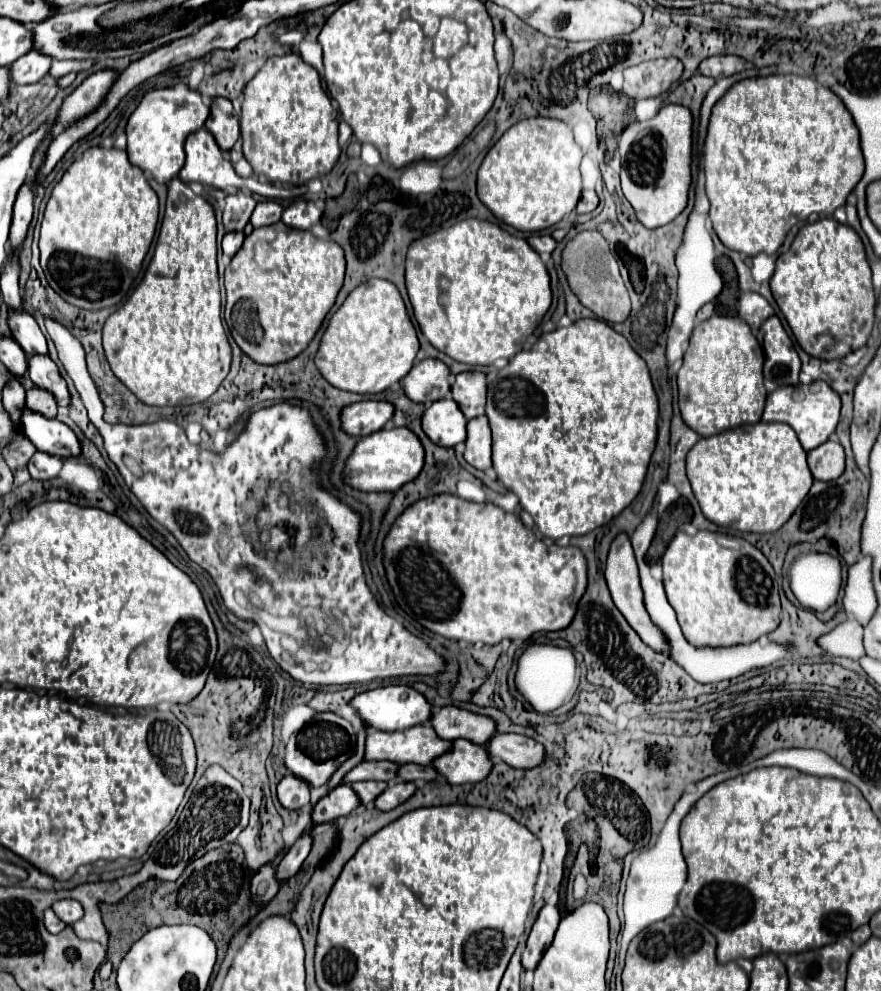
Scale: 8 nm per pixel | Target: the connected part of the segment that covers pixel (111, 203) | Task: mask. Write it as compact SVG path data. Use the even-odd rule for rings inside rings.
M90 147L84 151L82 159L74 161L66 173L62 175L62 179L58 181L58 185L52 189L52 195L48 199L48 205L46 205L46 211L44 211L44 219L42 219L42 227L40 227L40 261L42 261L42 269L44 269L44 275L48 279L48 285L64 299L68 301L70 305L76 305L80 309L104 309L104 307L112 307L116 303L120 303L134 279L138 277L140 273L140 267L142 267L142 261L150 249L150 243L154 239L154 233L156 233L156 225L158 225L158 195L154 193L154 189L148 185L144 173L140 167L134 167L130 161L128 161L128 155L126 151L120 151L116 147L112 149L102 149L102 147Z

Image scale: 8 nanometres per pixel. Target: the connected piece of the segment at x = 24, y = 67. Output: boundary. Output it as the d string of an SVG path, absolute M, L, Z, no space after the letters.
M34 49L10 65L10 77L18 85L36 83L44 75L48 75L50 65L52 65L52 57L44 57L44 53Z

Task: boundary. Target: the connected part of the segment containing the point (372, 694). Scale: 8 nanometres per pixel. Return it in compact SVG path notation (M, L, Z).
M386 685L372 691L364 691L356 695L350 705L358 709L364 725L380 731L400 731L400 729L416 727L420 723L426 723L432 717L432 705L426 701L426 697L406 685Z

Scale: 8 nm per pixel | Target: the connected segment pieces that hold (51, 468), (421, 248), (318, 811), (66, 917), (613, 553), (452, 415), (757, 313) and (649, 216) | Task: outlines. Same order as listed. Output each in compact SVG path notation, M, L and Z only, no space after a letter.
M36 451L28 463L28 471L32 475L32 479L54 479L58 477L62 469L62 459Z
M464 219L412 241L406 253L406 289L414 317L430 345L468 365L492 365L500 357L514 357L552 303L550 277L540 255L524 239L480 219Z
M338 785L326 797L322 797L312 811L314 823L326 823L338 817L344 817L360 807L356 791L350 785Z
M60 899L60 901L56 901L56 903L52 905L52 909L54 909L54 913L56 913L66 925L76 923L76 921L84 915L82 905L80 905L78 901L74 901L74 899Z
M620 533L614 541L612 541L612 547L610 547L610 553L608 553L608 563L606 563L606 583L608 583L608 589L610 589L610 595L614 599L614 605L620 609L620 613L626 617L628 625L640 635L640 639L650 645L652 649L660 651L660 653L666 653L668 651L668 645L660 633L660 629L656 629L656 625L650 621L646 609L644 609L644 601L642 601L642 587L640 587L640 579L638 579L638 567L636 567L636 559L634 559L634 551L632 551L632 545L630 545L630 537L628 533Z
M440 399L424 411L422 429L432 443L454 447L466 439L466 417L460 413L456 401Z
M742 293L738 299L738 315L752 327L756 333L762 321L766 321L770 315L774 315L774 309L770 303L760 297L760 293Z
M666 105L656 117L642 123L630 123L620 135L618 149L622 155L622 193L646 229L670 223L674 215L686 207L692 157L690 147L692 115L682 105Z

